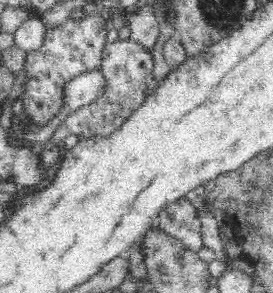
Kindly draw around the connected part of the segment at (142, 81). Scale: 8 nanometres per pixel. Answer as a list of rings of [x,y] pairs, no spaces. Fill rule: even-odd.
[[[117,39],[113,43],[107,43],[103,47],[99,72],[104,77],[104,85],[89,104],[82,105],[71,115],[68,115],[56,131],[54,141],[46,147],[52,150],[62,144],[70,135],[78,136],[80,139],[91,136],[109,136],[112,134],[142,103],[150,93],[156,89],[158,81],[154,77],[154,62],[138,43],[127,39]]]

